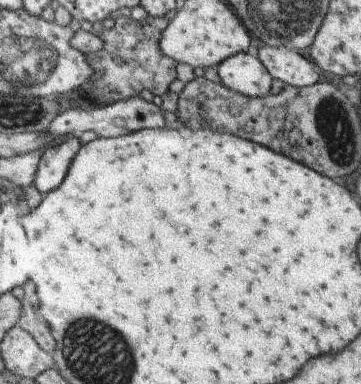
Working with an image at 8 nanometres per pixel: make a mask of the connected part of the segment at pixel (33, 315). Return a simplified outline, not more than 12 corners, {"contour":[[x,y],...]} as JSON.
{"contour":[[37,285],[24,290],[18,326],[35,335],[40,347],[58,351],[50,325],[45,324]]}

